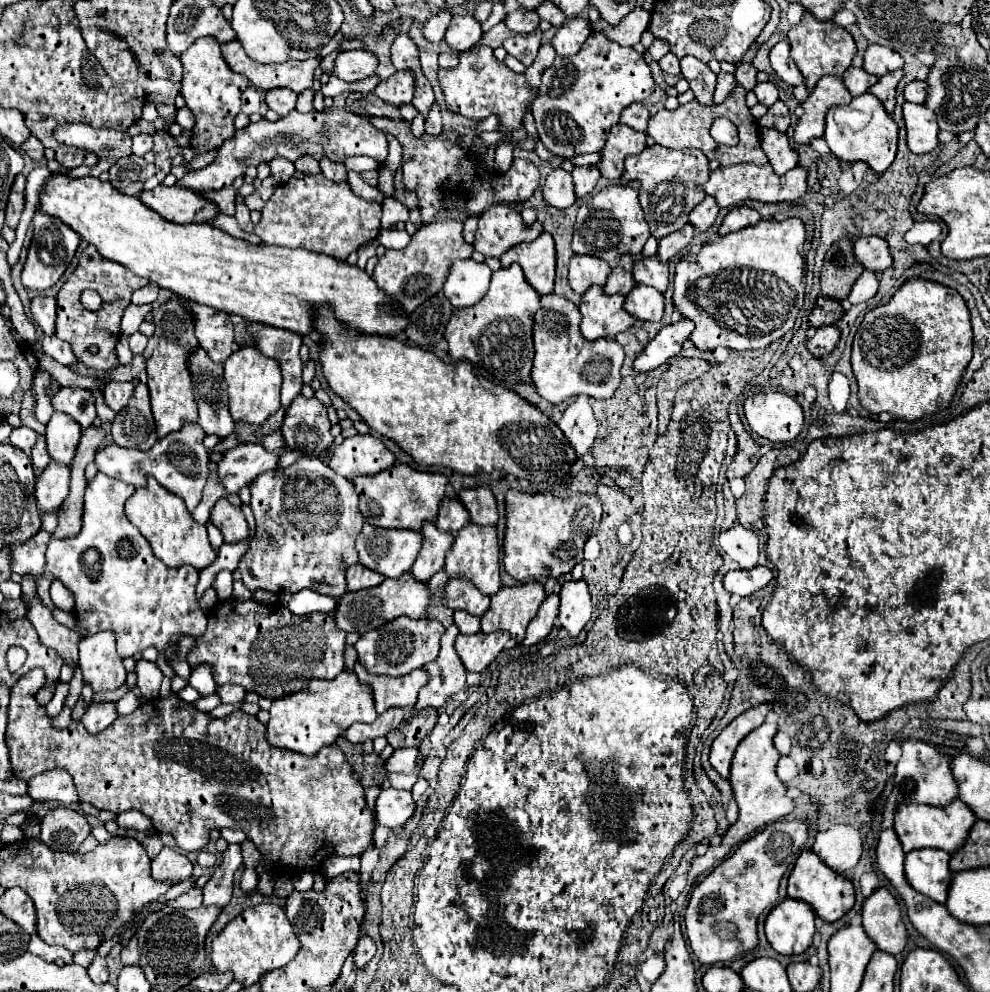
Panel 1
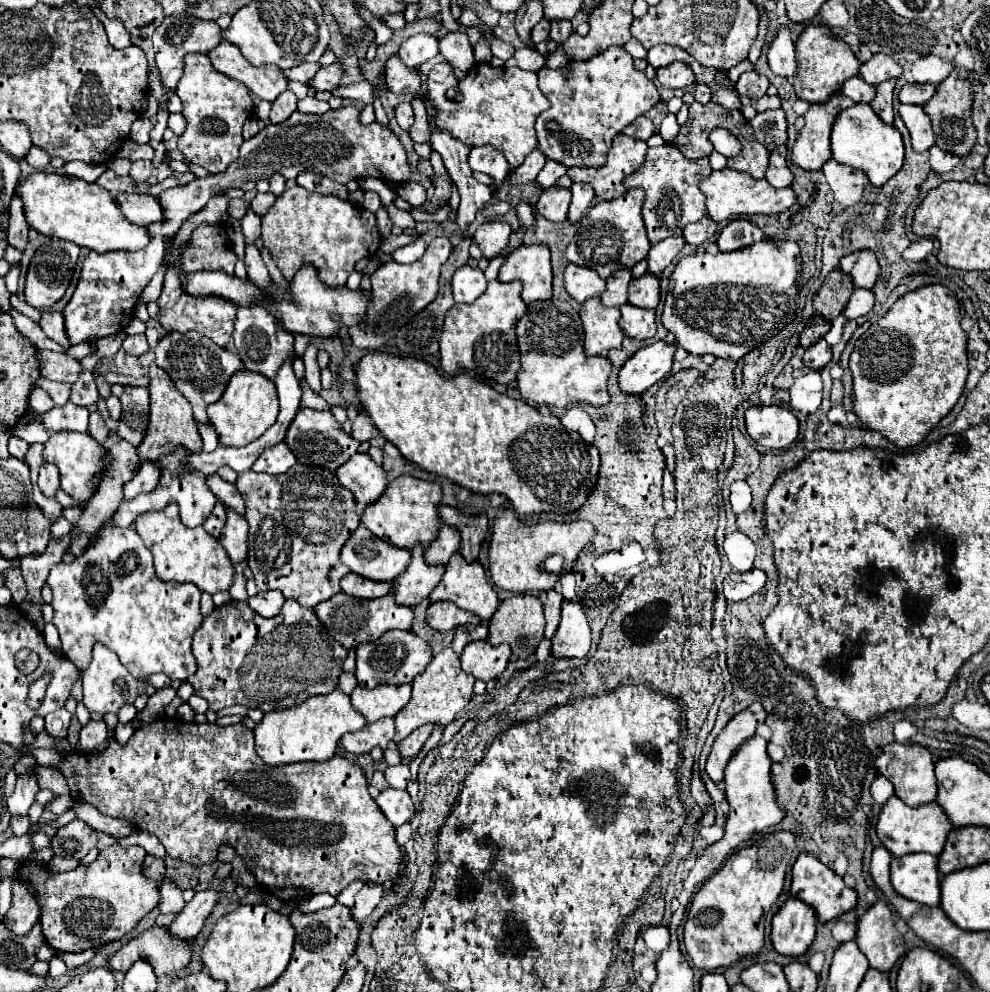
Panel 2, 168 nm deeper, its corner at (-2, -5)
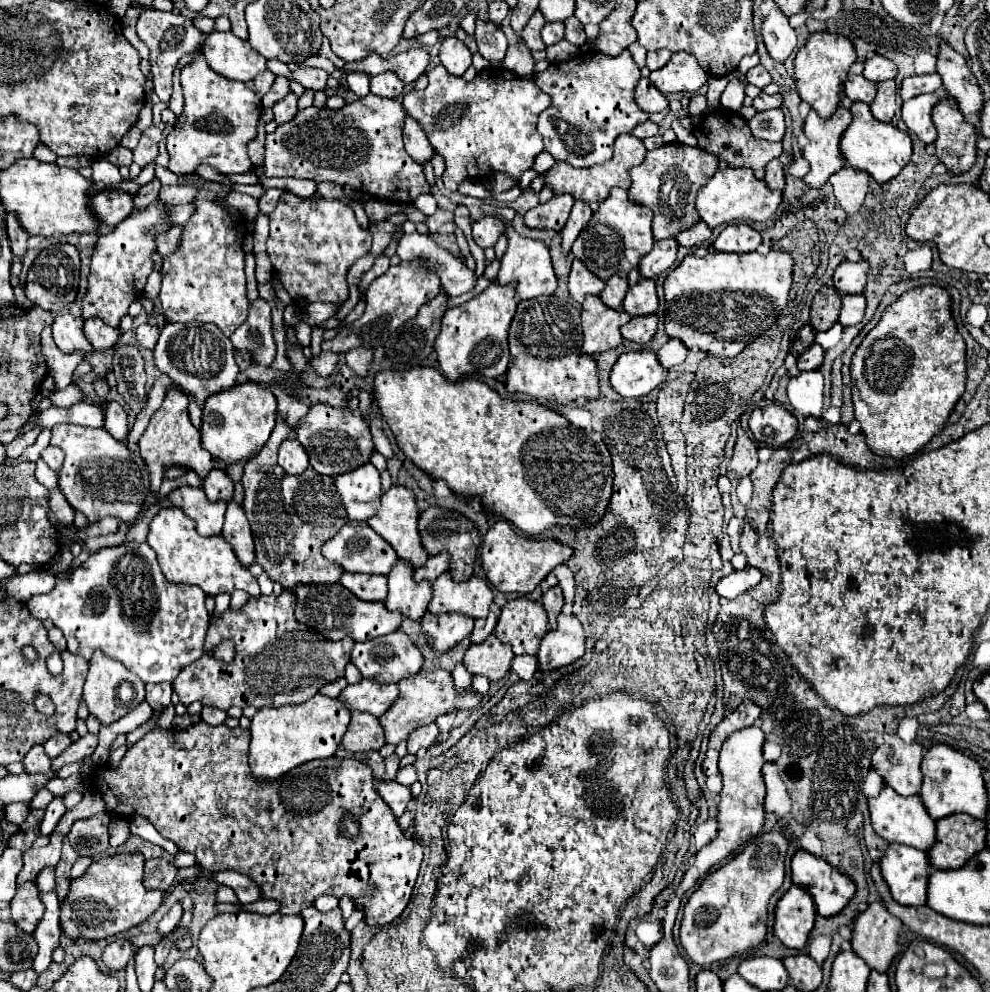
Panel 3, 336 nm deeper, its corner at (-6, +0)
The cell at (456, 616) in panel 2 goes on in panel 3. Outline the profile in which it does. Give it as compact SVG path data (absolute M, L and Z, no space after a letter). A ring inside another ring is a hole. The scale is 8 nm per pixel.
M426 613L426 617L422 617L422 633L428 637L430 649L438 653L448 653L456 643L468 637L472 633L472 625L474 621L458 617L458 613L442 617Z

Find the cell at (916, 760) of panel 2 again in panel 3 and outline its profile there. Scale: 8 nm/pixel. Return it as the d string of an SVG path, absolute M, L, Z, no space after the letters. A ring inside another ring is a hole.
M884 735L884 743L878 745L878 749L872 755L872 769L884 779L888 787L892 787L900 795L916 795L918 785L922 785L920 779L920 763L922 763L924 749L918 743L904 743L898 735Z

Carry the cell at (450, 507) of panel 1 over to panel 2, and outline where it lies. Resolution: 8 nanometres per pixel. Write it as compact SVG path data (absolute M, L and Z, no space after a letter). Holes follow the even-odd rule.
M446 524L440 526L440 534L424 552L426 562L446 564L450 560L450 556L458 550L458 542L460 542L460 538L458 538L458 530L454 530L454 526L446 526Z

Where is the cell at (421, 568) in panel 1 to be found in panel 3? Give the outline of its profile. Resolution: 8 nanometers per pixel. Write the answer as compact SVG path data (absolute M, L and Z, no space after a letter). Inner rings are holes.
M400 561L392 567L384 605L388 611L400 611L402 617L416 621L428 611L426 607L432 597L432 585L414 585L412 573L414 569L410 569L410 565L402 565Z

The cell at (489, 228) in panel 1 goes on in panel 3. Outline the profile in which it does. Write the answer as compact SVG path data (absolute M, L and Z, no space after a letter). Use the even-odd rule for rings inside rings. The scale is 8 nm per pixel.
M486 215L482 217L480 221L474 221L472 223L472 235L474 235L474 241L478 247L482 249L488 249L488 247L494 247L498 237L506 231L506 225L498 219L498 217L492 217L492 215Z

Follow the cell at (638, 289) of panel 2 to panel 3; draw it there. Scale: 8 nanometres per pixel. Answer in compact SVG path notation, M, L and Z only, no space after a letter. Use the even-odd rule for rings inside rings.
M640 279L634 287L628 289L622 305L630 317L642 317L642 315L656 313L658 295L656 295L654 281L652 279Z

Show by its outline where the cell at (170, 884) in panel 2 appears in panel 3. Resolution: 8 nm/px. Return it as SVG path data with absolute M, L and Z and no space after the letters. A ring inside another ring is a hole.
M172 905L172 909L170 909L170 911L162 917L162 921L158 923L158 931L164 933L164 935L172 933L172 931L176 929L176 925L178 925L180 919L182 919L182 907L180 907L180 905Z

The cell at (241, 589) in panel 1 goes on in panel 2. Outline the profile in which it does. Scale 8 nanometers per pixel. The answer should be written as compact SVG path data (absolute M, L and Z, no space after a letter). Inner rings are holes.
M170 502L160 512L144 512L134 522L136 532L140 534L144 546L154 554L154 568L160 580L174 582L192 582L202 592L214 594L220 590L228 590L232 586L234 566L216 538L204 532L204 528L188 528L180 522L178 504Z

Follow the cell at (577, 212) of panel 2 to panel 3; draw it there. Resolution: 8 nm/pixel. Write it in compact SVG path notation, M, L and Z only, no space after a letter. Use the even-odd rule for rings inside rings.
M576 201L574 207L572 207L572 213L570 213L570 219L568 219L566 227L560 231L560 235L562 235L562 251L564 253L570 253L572 243L576 241L580 231L588 225L590 217L592 217L590 207L584 201Z

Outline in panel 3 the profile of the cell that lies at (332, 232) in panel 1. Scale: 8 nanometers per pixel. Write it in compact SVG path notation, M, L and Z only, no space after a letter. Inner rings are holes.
M284 191L280 201L278 201L278 207L270 215L270 237L268 237L266 247L268 247L268 255L272 259L274 271L276 271L282 287L288 291L292 301L304 299L308 303L322 301L322 303L342 305L348 299L346 273L358 257L362 257L370 251L372 233L368 229L366 231L360 229L356 217L354 217L354 211L342 201L298 199L296 195Z

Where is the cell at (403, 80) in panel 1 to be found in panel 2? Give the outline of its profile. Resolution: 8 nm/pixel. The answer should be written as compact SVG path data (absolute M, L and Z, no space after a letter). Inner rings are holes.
M404 100L404 102L400 102L394 110L396 110L396 120L398 120L400 128L408 130L408 128L412 126L412 122L414 122L414 110L412 110L412 104L410 104L408 100Z

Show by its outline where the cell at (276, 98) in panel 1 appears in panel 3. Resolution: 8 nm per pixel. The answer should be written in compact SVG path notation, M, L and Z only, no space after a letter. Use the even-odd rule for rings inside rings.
M288 93L284 99L280 99L276 105L274 105L274 121L278 125L282 123L288 123L290 119L294 119L294 115L298 113L298 97L294 93Z

